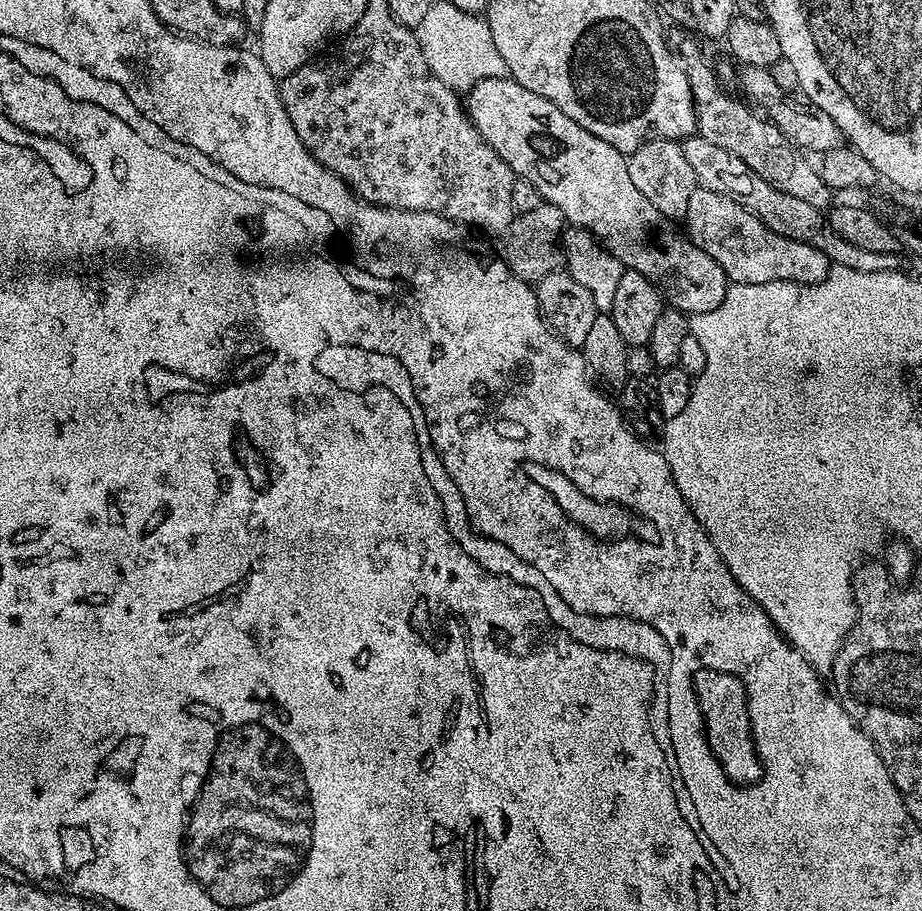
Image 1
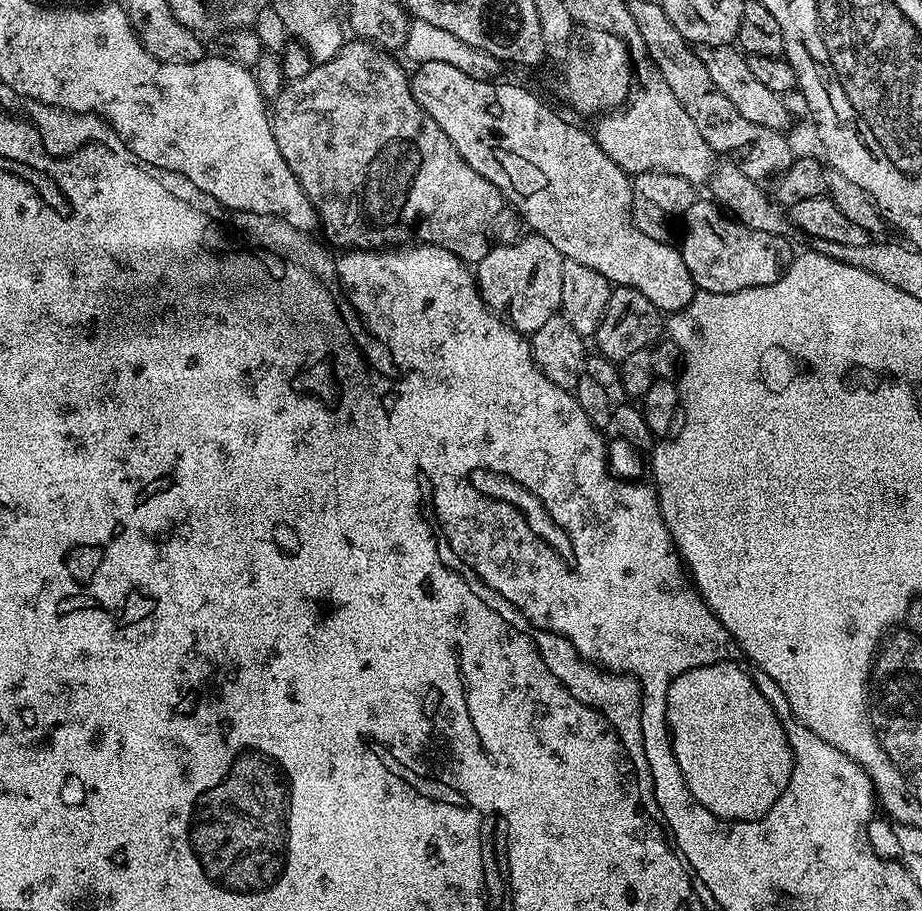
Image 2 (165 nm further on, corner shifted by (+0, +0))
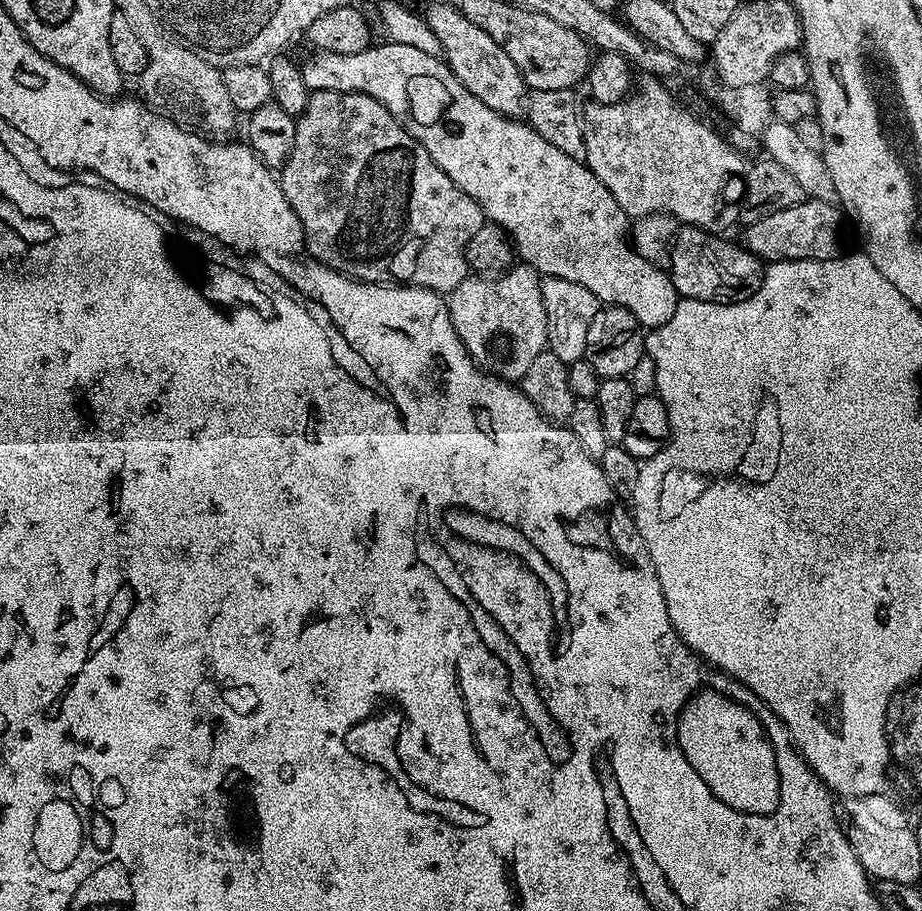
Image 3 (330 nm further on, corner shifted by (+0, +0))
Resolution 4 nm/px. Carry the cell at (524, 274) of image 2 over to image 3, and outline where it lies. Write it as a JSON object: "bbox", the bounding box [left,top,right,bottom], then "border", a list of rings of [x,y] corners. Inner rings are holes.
{"bbox":[447,262,548,382],"border":[[[520,262],[499,274],[469,274],[447,297],[448,313],[458,338],[466,346],[468,355],[481,369],[495,374],[502,380],[518,382],[530,370],[534,358],[548,346],[546,306],[542,302],[540,281],[542,277],[534,268]]]}

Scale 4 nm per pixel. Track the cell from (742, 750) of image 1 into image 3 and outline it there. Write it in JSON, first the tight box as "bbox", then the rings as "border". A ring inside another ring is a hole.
{"bbox":[676,691,780,816],"border":[[[697,691],[680,712],[676,725],[679,748],[716,798],[739,812],[768,816],[780,801],[780,779],[763,723],[738,704],[725,706],[722,695],[704,691]]]}

